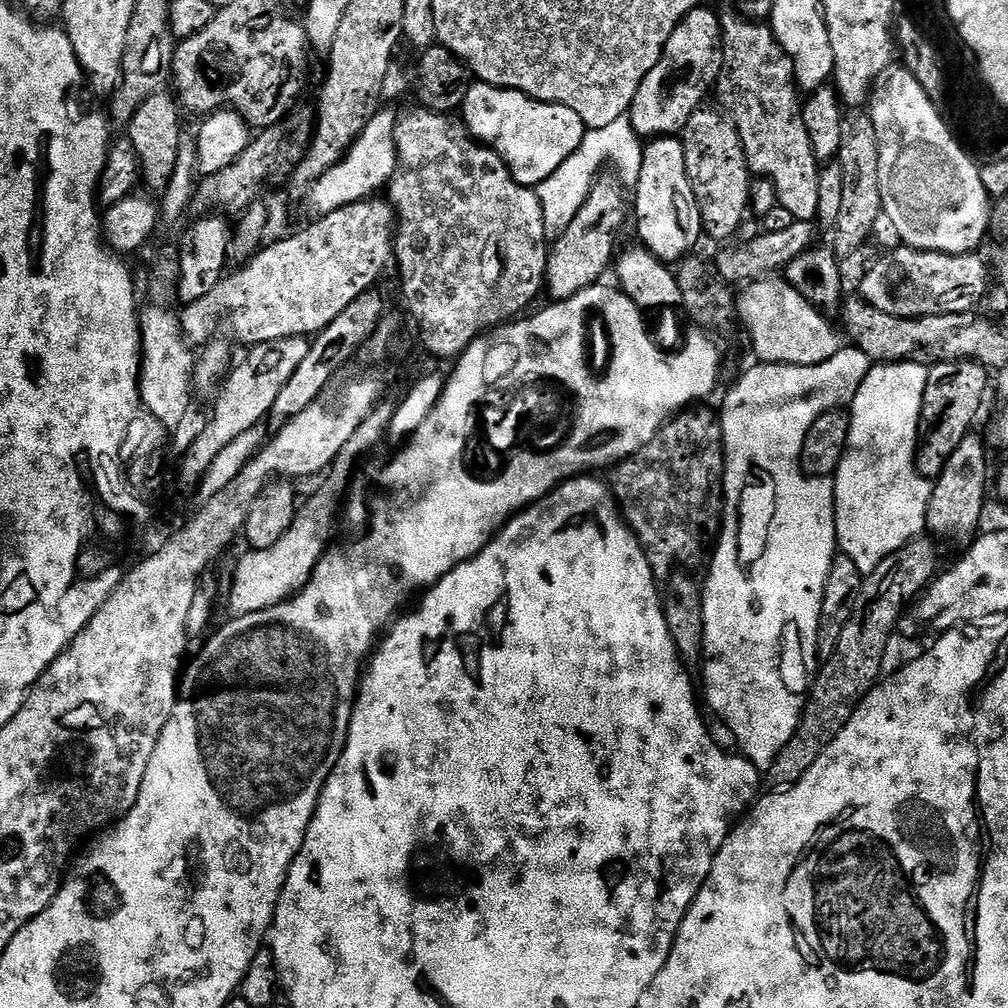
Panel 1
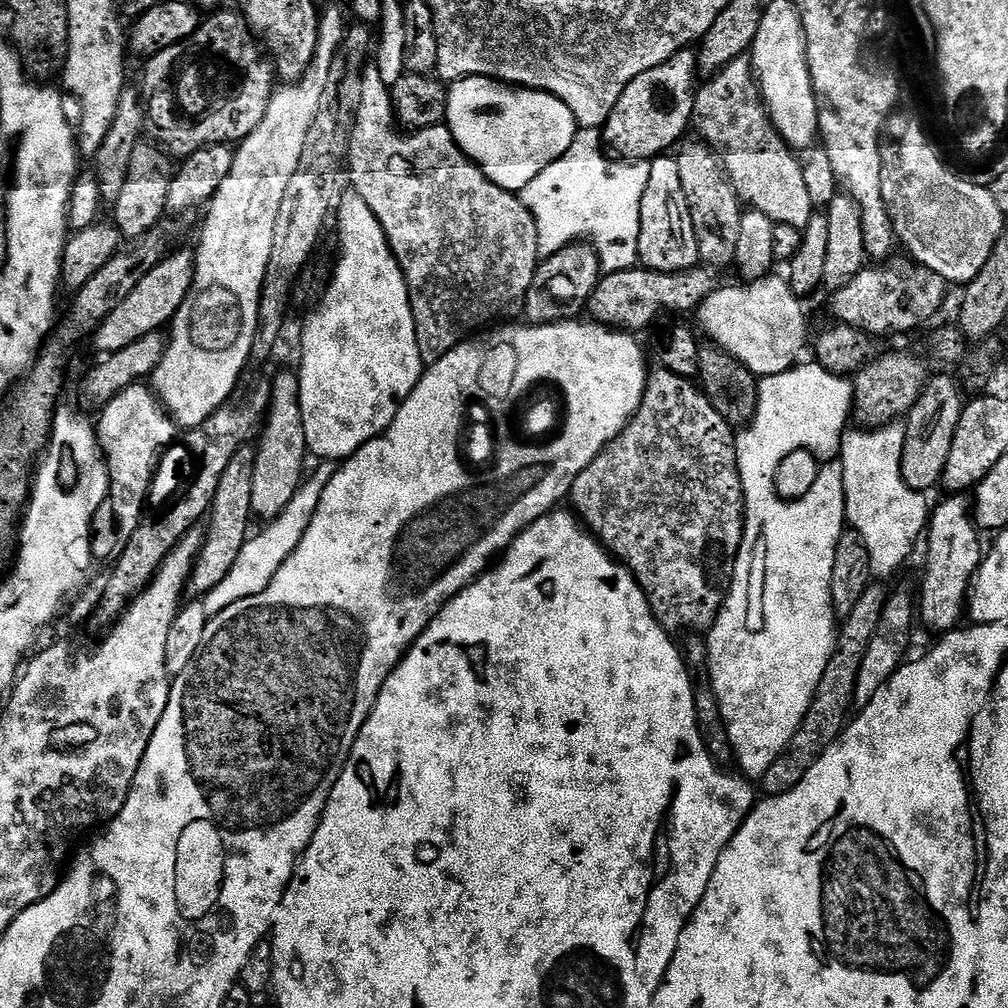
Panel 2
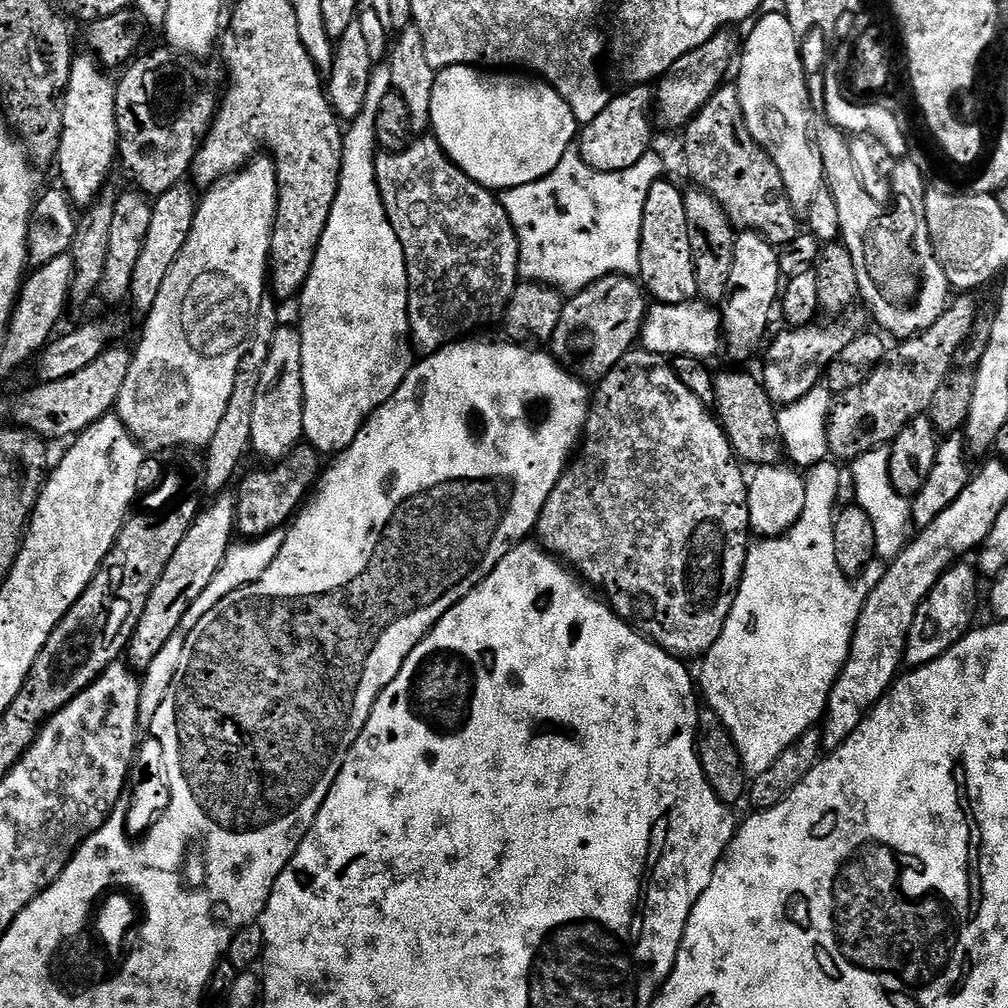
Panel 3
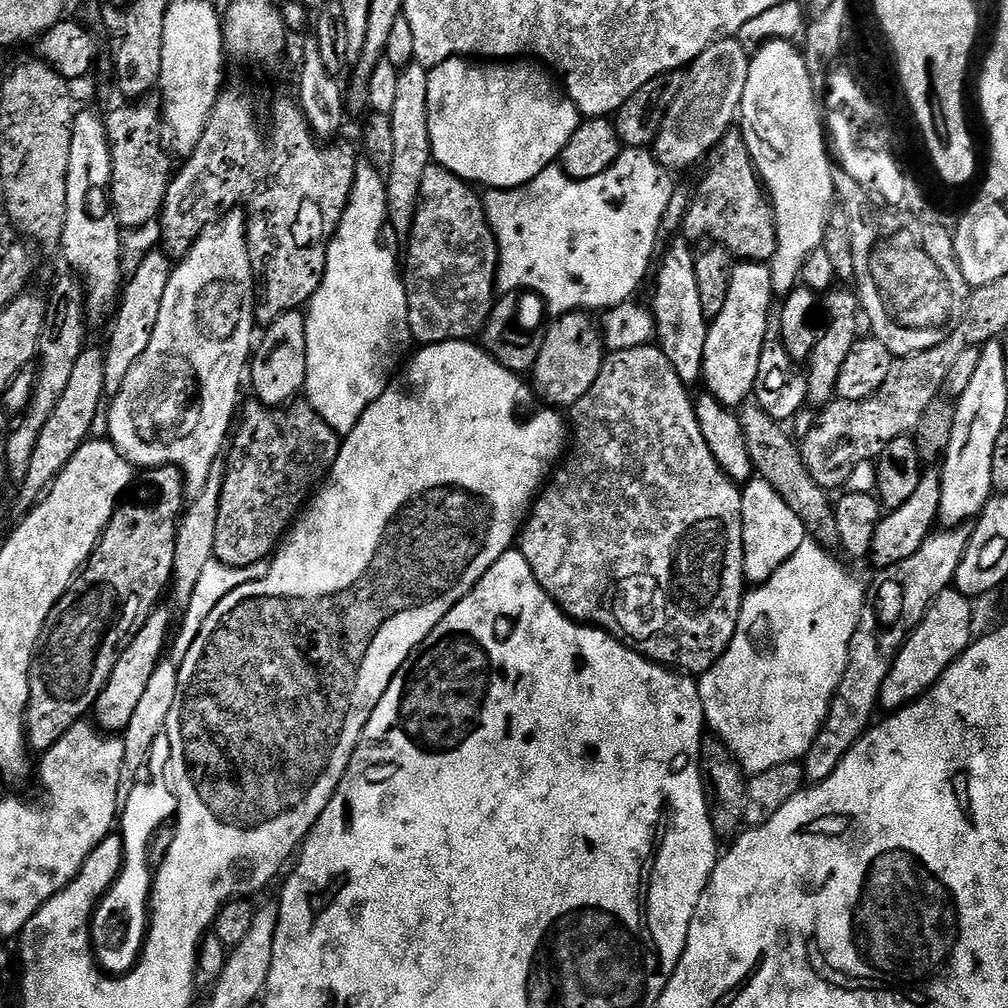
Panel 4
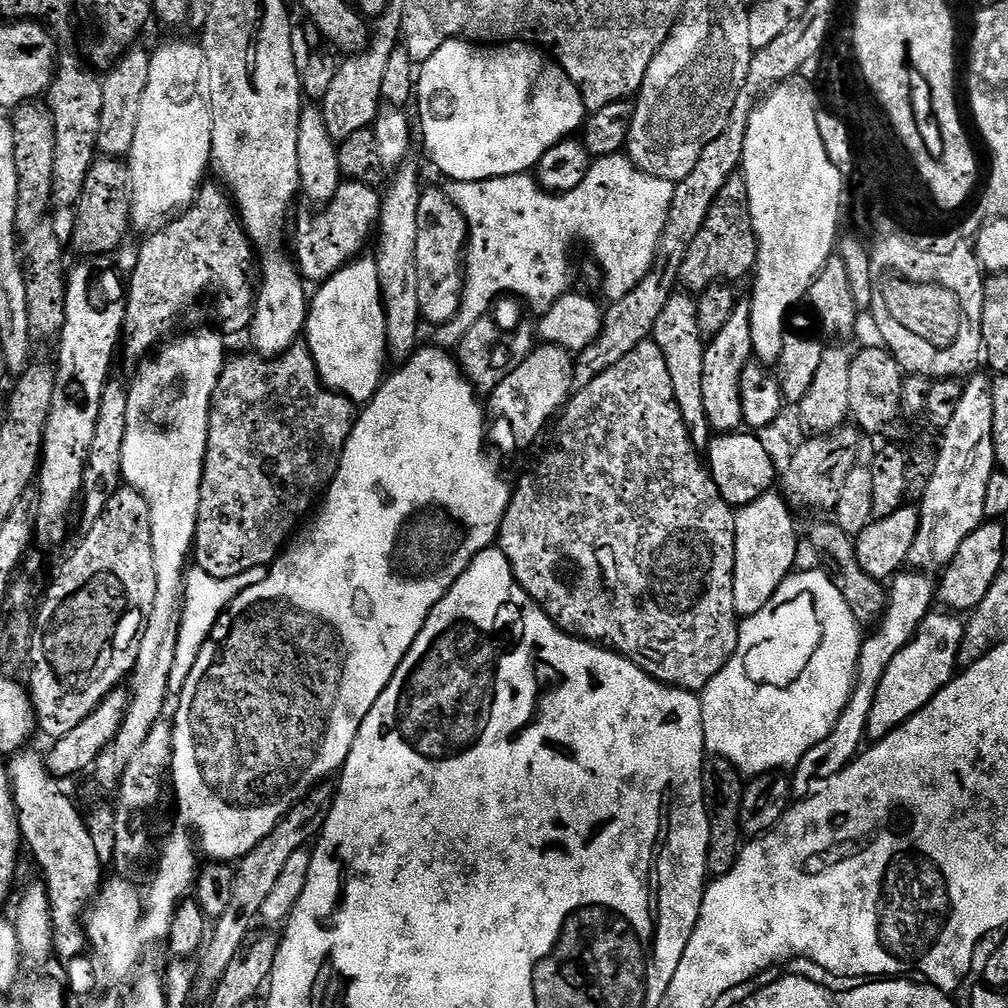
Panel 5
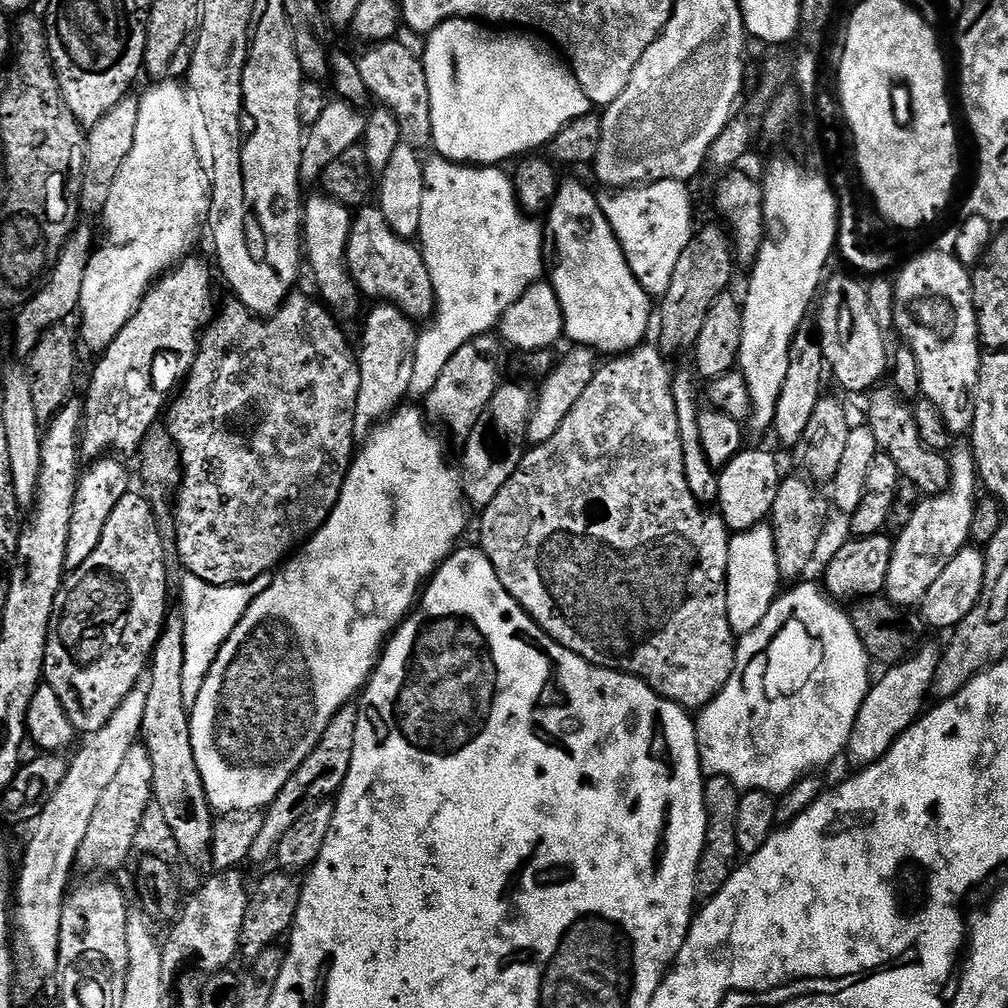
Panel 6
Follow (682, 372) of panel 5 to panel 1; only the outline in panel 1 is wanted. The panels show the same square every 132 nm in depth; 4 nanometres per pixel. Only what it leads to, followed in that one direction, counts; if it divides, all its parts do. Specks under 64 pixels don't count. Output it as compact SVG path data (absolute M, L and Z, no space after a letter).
M675 135L657 136L644 144L642 174L634 189L634 214L639 243L653 252L659 260L679 262L693 251L702 237L704 223L686 174L686 154L683 139Z

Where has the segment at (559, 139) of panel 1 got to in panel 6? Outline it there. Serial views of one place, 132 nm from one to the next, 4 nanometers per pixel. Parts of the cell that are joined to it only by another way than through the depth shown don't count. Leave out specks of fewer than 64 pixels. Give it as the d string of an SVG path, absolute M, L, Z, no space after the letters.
M457 18L455 20L444 20L433 32L427 33L422 59L424 69L426 70L426 86L430 92L431 147L433 149L436 148L435 155L437 157L452 160L456 164L467 164L469 166L500 166L505 163L503 160L510 159L509 161L511 161L513 158L520 158L525 154L532 154L537 150L543 149L545 146L551 144L552 139L566 125L578 118L582 118L590 111L586 94L582 90L582 86L578 86L578 78L572 72L571 67L547 43L544 43L545 45L539 44L534 37L523 36L520 32L523 31L497 30L495 27L485 26L476 20Z

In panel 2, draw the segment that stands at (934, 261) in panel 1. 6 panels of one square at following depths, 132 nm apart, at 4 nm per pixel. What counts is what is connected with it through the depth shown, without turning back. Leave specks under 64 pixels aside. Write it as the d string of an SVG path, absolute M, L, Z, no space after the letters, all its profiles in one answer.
M915 262L904 265L890 263L865 266L856 275L854 282L850 282L850 286L842 286L831 293L832 312L839 323L879 338L887 332L912 332L922 327L943 306L950 290L947 281Z

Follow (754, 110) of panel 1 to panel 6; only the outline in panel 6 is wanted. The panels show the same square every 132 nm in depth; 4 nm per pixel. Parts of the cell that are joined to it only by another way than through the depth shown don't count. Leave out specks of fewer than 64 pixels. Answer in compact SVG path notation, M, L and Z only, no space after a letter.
M708 224L701 232L699 229L693 235L690 246L686 246L686 250L682 250L682 258L678 258L678 266L674 266L674 278L670 278L666 294L659 297L658 344L665 353L695 349L698 333L706 323L706 314L710 314L710 306L723 292L729 291L728 283L732 280L732 264L734 265L734 245L729 229L717 224Z

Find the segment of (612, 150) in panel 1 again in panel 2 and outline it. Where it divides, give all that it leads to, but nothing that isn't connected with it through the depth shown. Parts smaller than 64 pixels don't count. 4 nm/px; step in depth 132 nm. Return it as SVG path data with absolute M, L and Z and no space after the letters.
M580 128L570 150L519 192L520 201L538 226L541 258L558 254L571 244L587 242L598 254L605 273L637 267L642 194L646 194L646 182L650 182L650 163L607 160L603 151L601 129Z

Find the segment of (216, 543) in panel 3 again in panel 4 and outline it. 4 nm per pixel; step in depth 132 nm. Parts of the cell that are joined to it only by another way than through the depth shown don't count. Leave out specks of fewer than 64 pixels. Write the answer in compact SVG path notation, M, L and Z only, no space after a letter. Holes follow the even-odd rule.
M158 606L146 618L146 626L134 634L134 642L122 650L122 658L118 658L118 666L114 666L114 674L106 682L106 686L100 692L94 709L94 723L97 728L108 734L123 733L125 728L130 726L130 720L134 710L145 695L146 686L153 677L155 668L165 659L166 649L170 644L168 627L172 624L174 612L171 607ZM165 607L165 608L164 608ZM96 716L96 717L95 717Z

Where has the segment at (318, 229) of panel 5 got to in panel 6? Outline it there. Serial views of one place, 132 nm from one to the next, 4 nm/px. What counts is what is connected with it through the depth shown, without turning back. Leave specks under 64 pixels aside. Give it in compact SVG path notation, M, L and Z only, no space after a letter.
M379 206L368 207L361 207L353 215L352 229L345 246L344 262L352 281L372 302L393 304L413 322L427 321L436 307L436 292L432 288L432 279L428 277L423 251L412 240L403 240L390 230Z

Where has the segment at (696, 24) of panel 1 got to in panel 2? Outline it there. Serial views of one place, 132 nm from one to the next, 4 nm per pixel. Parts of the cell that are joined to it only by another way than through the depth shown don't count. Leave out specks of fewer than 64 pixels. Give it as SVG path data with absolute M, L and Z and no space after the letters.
M691 47L683 48L662 62L662 66L654 66L654 70L638 74L638 78L634 78L634 82L622 90L622 98L618 98L610 110L610 118L604 123L603 143L609 149L612 147L617 157L628 162L651 162L657 156L665 155L685 139L684 131L689 131L697 87L696 52Z

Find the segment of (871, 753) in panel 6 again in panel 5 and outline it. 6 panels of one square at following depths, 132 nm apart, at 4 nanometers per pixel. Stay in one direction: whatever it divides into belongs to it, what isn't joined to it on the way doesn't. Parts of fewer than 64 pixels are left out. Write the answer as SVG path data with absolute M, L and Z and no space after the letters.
M929 611L928 617L912 635L912 640L902 646L902 650L898 650L894 658L890 658L890 666L886 666L886 674L882 674L882 682L874 694L874 706L870 710L868 723L869 741L886 738L895 728L905 724L957 675L965 621L951 611L936 611Z

